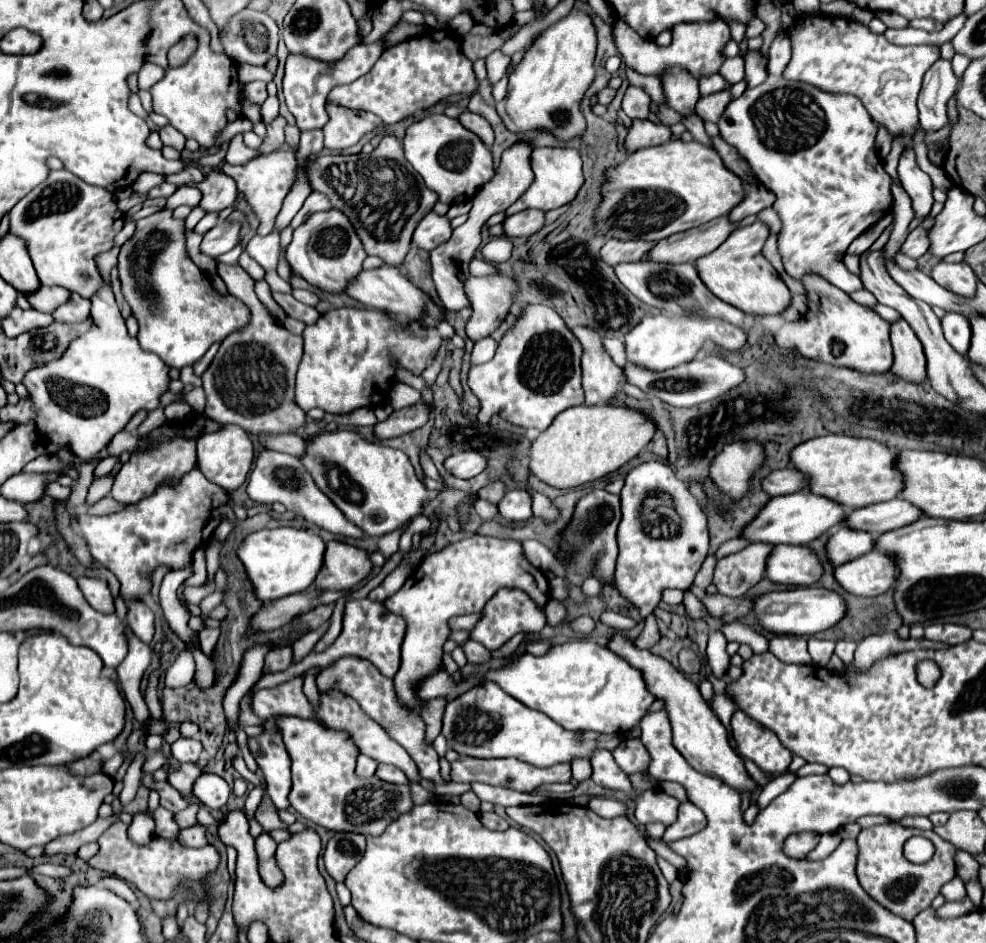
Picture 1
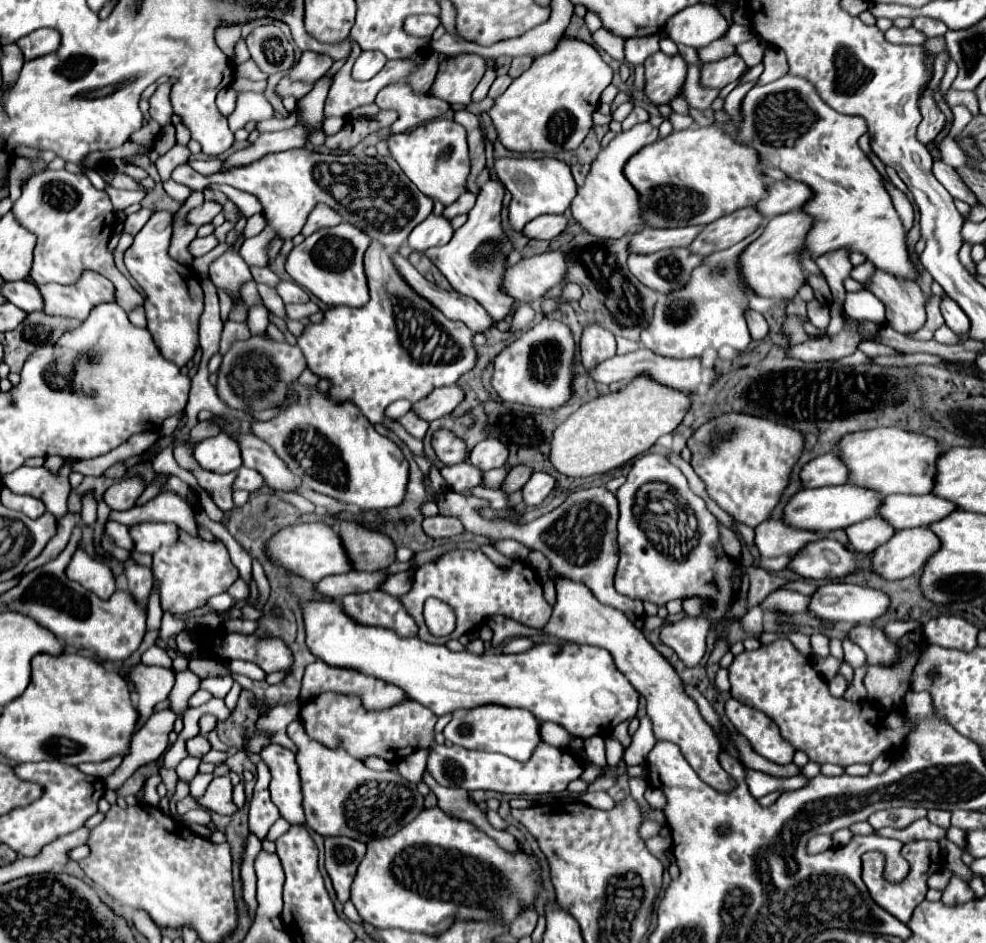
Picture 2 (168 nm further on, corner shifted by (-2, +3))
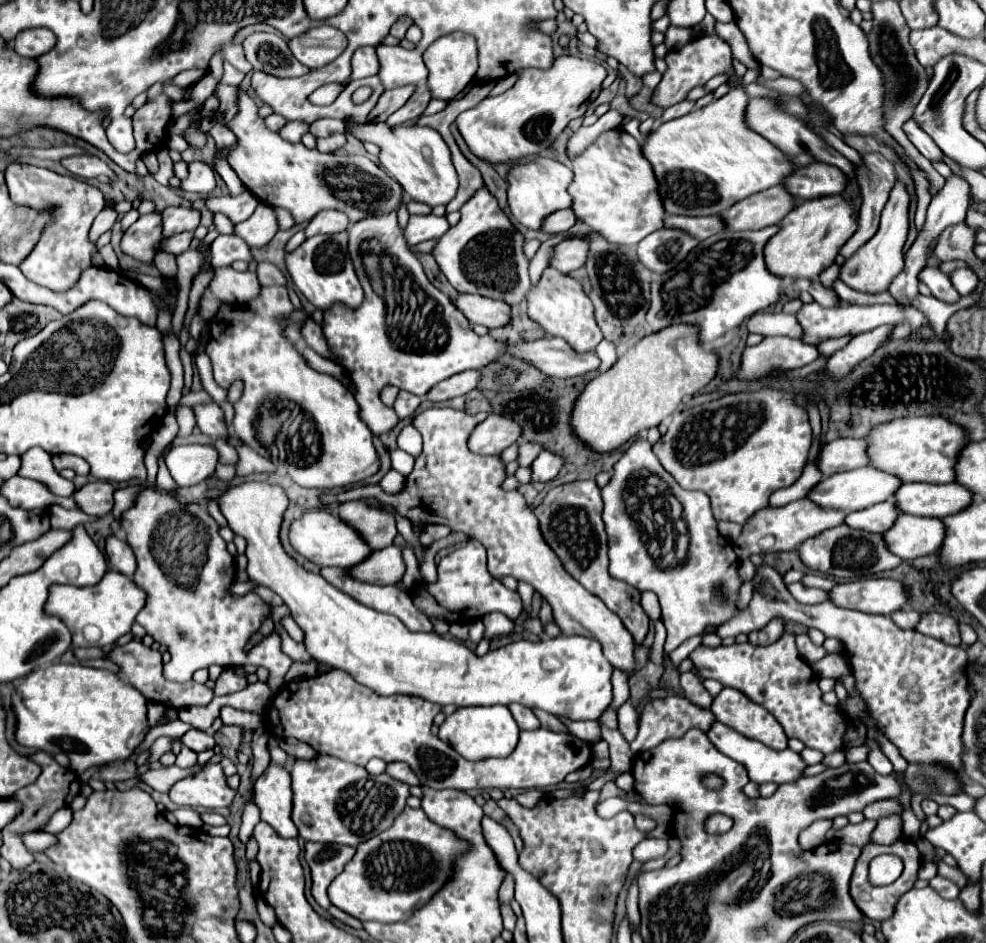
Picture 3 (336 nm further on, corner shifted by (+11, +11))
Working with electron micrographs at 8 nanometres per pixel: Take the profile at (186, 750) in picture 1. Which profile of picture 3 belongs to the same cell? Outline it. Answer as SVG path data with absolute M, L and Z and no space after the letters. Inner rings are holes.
M190 729L190 731L182 737L182 743L184 743L186 747L190 747L192 751L196 751L196 753L216 747L214 735L206 733L206 731L200 731L200 729Z

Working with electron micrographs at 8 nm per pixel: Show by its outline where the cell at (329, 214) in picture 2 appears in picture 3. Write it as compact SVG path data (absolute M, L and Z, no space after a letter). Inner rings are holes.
M328 209L328 211L320 211L316 217L312 217L310 225L306 227L306 237L314 237L314 235L334 235L334 233L342 233L348 229L348 217L346 213Z

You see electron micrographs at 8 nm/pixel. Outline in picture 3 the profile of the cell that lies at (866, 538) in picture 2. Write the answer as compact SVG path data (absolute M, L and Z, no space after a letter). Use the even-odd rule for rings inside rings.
M884 501L884 503L870 505L868 509L850 513L846 517L846 525L854 529L872 531L872 533L886 533L894 525L898 515L900 515L900 509L896 509L894 501Z

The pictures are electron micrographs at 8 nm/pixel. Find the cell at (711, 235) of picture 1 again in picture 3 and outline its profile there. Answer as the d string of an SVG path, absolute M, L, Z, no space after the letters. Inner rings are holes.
M776 185L738 201L726 213L722 213L722 219L726 221L728 231L764 229L778 225L778 221L782 221L794 209L794 205L796 197L792 197L784 185Z

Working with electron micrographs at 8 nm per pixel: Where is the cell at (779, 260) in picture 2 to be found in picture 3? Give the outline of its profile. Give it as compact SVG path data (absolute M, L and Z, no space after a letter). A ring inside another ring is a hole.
M828 195L810 201L800 201L784 221L778 223L782 231L774 235L766 249L766 265L772 273L790 279L818 279L818 275L828 269L842 245L856 233L858 215L850 197L844 195Z

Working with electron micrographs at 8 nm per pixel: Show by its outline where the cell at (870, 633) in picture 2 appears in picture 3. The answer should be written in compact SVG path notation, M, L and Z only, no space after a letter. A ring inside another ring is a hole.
M768 565L758 567L756 581L770 583L778 595L770 597L756 589L750 605L732 621L716 629L720 639L762 629L774 617L802 623L804 627L816 627L826 637L838 639L850 661L856 689L864 699L870 717L882 735L898 747L900 755L908 763L936 763L964 777L960 737L964 713L970 703L970 687L966 677L968 655L962 647L946 645L932 637L924 637L918 631L904 631L886 615L844 609L832 601L802 605L788 593L782 575Z

